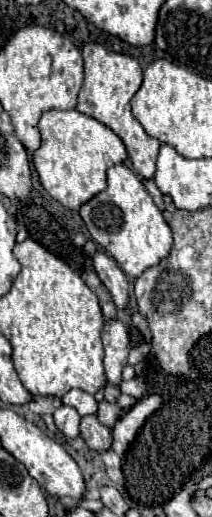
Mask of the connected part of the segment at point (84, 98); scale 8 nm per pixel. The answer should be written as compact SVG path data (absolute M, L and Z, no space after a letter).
M84 44L82 56L84 56L86 78L84 78L84 86L78 94L76 110L80 110L86 116L92 116L98 122L106 124L108 128L112 128L122 138L122 142L128 150L128 156L132 160L134 172L140 174L142 178L152 178L160 142L156 138L148 136L144 132L144 128L140 126L140 122L130 112L130 100L142 84L142 68L140 68L138 60L132 56L116 54L100 44Z

